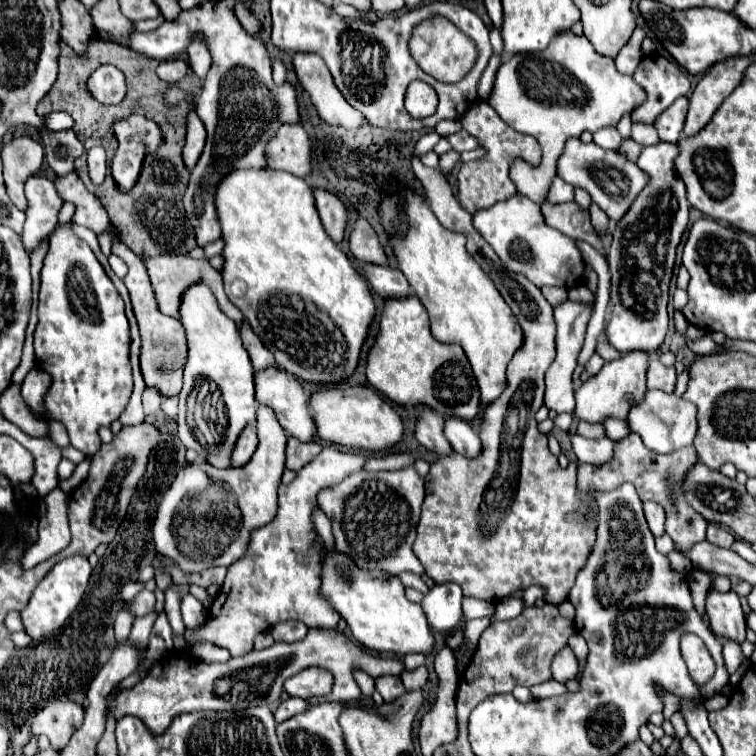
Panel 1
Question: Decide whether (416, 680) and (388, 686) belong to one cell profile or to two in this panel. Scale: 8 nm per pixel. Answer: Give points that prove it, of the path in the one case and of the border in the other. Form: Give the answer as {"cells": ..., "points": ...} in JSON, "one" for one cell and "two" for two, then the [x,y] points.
{"cells":"two","points":[[400,676],[401,681],[405,686],[406,692]]}

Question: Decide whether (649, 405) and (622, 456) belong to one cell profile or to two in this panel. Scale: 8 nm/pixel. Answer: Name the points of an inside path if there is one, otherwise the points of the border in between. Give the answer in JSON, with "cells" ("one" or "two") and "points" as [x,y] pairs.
{"cells":"two","points":[[630,432],[637,433],[645,447],[658,452],[671,452],[694,444]]}

